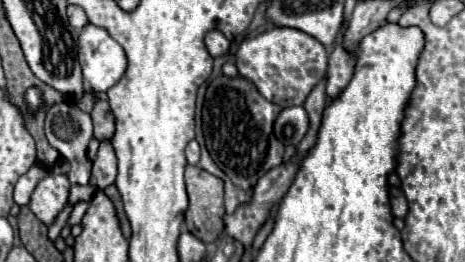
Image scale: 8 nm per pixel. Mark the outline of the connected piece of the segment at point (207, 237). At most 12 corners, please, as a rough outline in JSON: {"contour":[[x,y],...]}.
{"contour":[[187,164],[185,224],[205,244],[223,232],[223,180]]}

